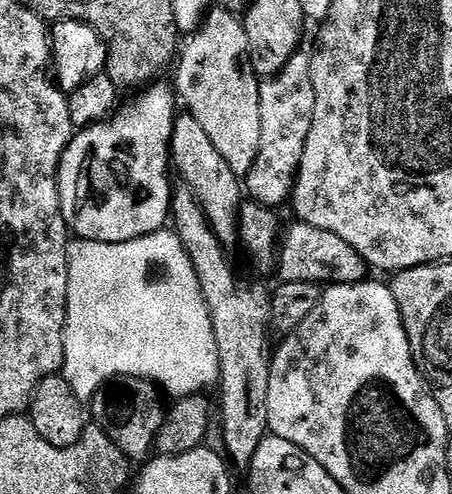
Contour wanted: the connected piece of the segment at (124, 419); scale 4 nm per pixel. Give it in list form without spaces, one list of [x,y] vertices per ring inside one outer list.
[[[114,378],[91,399],[90,410],[95,425],[108,433],[110,440],[118,444],[129,460],[140,464],[153,453],[156,437],[164,423],[166,405],[163,397],[161,387],[149,378]]]

